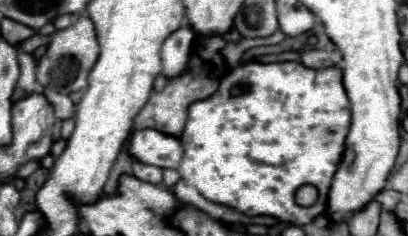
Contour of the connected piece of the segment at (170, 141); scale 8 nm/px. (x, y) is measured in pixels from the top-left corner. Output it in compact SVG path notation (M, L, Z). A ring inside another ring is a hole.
M140 129L132 135L130 155L162 169L178 169L184 149L178 137L160 133L156 129Z

